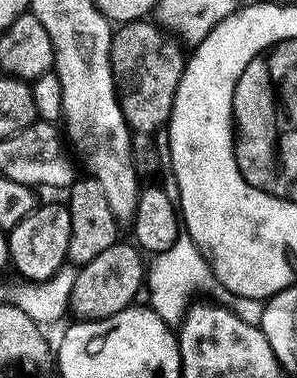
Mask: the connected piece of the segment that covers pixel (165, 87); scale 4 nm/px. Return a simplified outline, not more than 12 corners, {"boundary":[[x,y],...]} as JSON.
{"boundary":[[154,21],[113,32],[110,64],[131,132],[169,124],[188,58]]}

